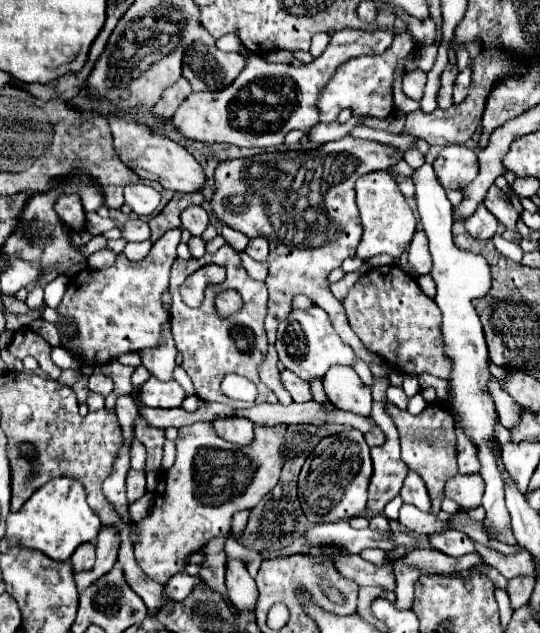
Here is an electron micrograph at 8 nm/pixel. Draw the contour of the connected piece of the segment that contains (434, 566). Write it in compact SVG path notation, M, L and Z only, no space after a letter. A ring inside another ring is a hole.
M411 549L405 557L393 559L393 573L397 579L397 601L399 609L411 609L413 605L413 585L421 575L445 575L453 571L463 571L473 565L479 565L483 559L479 553L449 557L445 553L437 553L437 549Z

